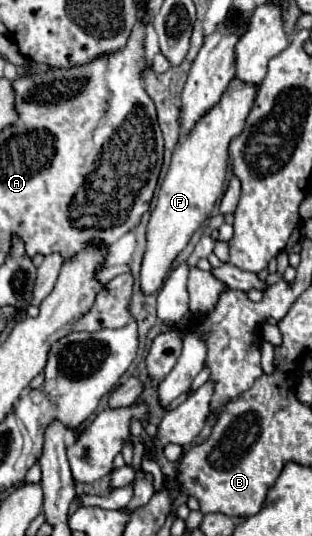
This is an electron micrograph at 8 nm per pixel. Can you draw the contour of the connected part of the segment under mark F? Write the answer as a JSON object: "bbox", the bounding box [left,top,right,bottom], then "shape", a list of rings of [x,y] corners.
{"bbox":[139,80,257,294],"shape":[[[233,80],[223,94],[221,102],[211,108],[191,130],[187,138],[183,138],[175,152],[169,166],[169,172],[159,188],[157,206],[151,212],[147,222],[147,246],[141,262],[141,280],[139,288],[143,294],[157,294],[163,286],[171,264],[179,256],[179,252],[189,244],[195,230],[209,218],[215,202],[223,194],[225,170],[227,170],[227,148],[229,142],[241,134],[245,118],[253,106],[257,94],[257,86],[247,86],[239,80]]]}

